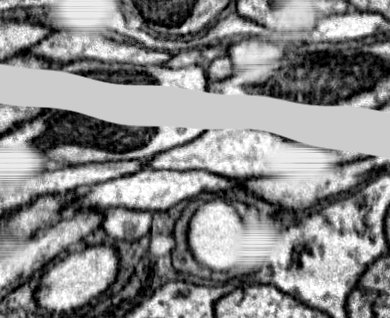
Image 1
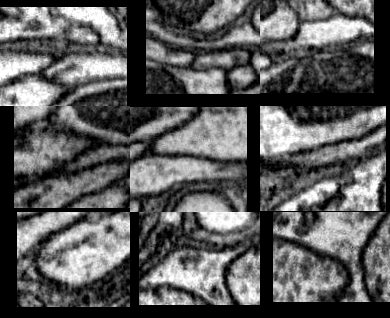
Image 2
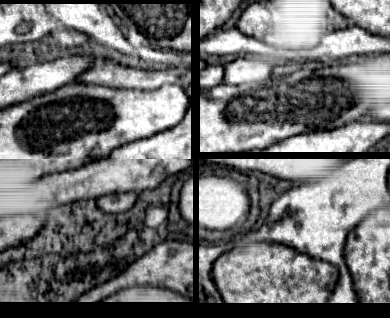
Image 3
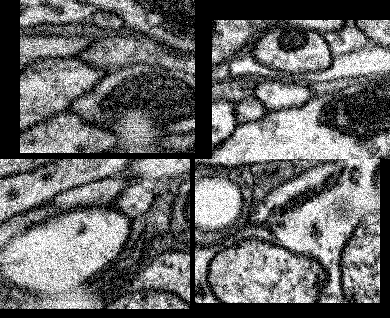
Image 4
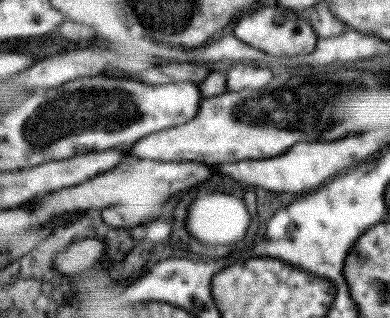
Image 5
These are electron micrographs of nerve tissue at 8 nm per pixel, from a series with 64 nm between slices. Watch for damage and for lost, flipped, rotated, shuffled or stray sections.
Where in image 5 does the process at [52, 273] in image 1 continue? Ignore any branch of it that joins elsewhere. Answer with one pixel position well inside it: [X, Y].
[85, 255]

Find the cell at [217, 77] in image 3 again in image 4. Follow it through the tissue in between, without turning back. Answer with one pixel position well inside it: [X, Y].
[249, 110]

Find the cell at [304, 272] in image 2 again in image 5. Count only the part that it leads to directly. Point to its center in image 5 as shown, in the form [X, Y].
[269, 303]

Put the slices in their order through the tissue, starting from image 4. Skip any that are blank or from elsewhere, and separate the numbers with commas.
4, 2, 1, 5, 3

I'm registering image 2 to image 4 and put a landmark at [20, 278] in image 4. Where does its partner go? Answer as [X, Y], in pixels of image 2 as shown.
[41, 276]

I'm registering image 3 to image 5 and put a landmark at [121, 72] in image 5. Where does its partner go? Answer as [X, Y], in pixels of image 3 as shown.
[117, 76]

